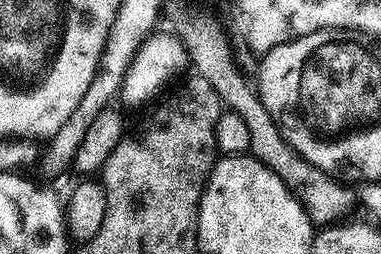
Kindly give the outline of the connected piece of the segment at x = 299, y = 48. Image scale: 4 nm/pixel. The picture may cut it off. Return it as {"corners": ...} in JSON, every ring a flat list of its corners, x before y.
{"corners":[[333,28,330,30,324,30,322,32,314,32,313,34,305,34,301,38,296,40,290,40,289,46,281,45,277,46,273,50,262,53,259,64,259,84,257,83,257,91,261,102,265,107,273,106,275,112,277,112,276,120,281,120,281,134,285,138,285,142,289,142,289,146,295,151,301,158,313,158,311,154,311,134,307,132,307,128,297,120,297,118,287,118,287,112,291,110,291,106,295,104,295,96,297,96,297,74,299,74,299,66,301,66,301,60,311,54,315,48,319,46,350,46,353,42,349,39,348,33,342,28]]}

